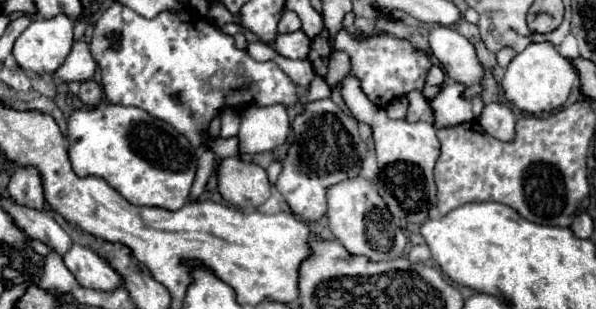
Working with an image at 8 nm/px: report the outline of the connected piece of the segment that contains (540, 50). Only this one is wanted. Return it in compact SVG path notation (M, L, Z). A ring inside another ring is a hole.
M529 43L521 53L513 57L509 67L505 69L501 87L505 91L505 97L521 111L539 115L557 111L561 105L565 105L577 77L579 75L573 65L551 43Z

